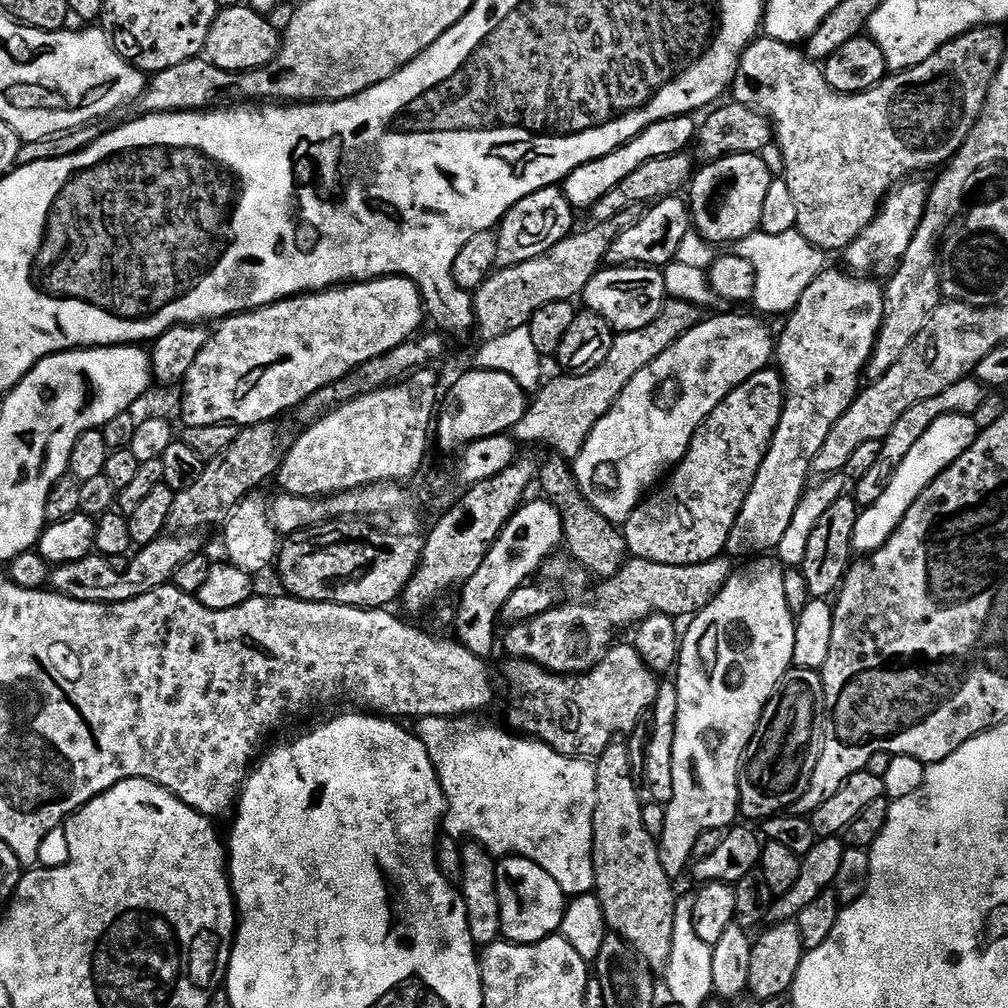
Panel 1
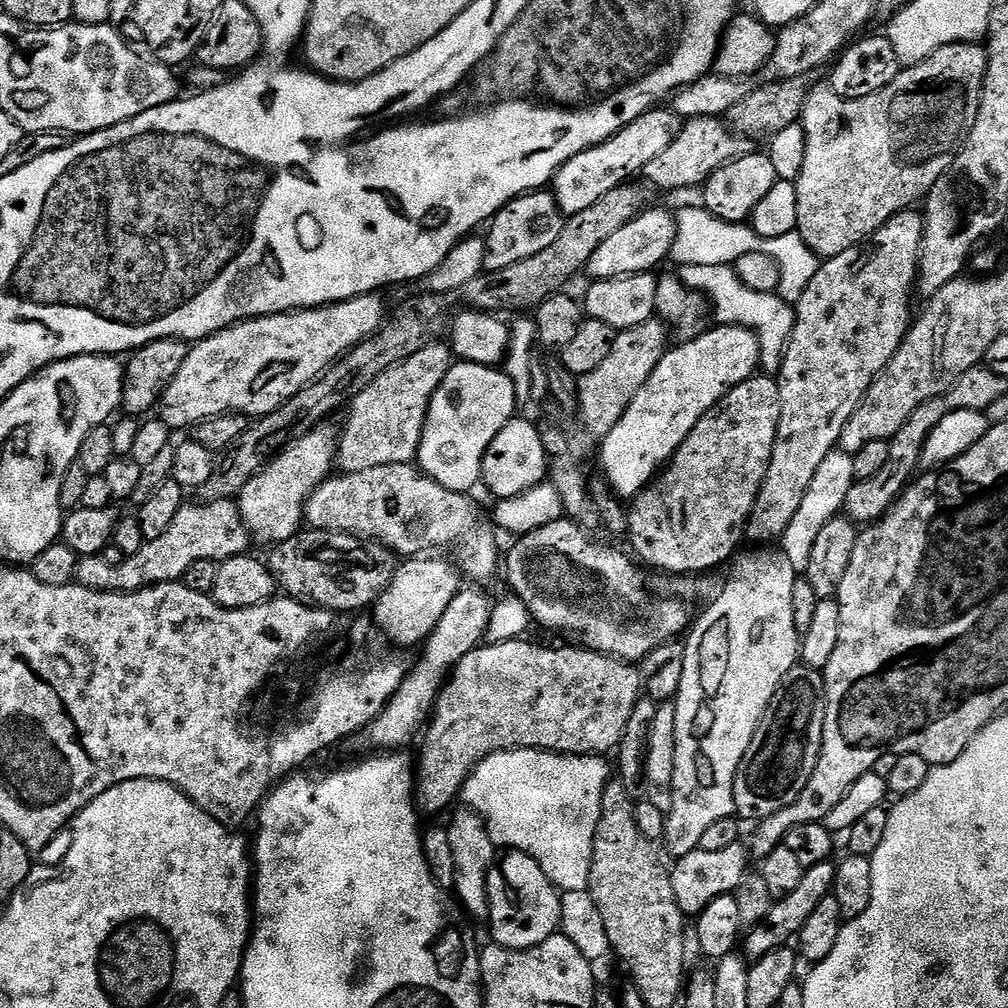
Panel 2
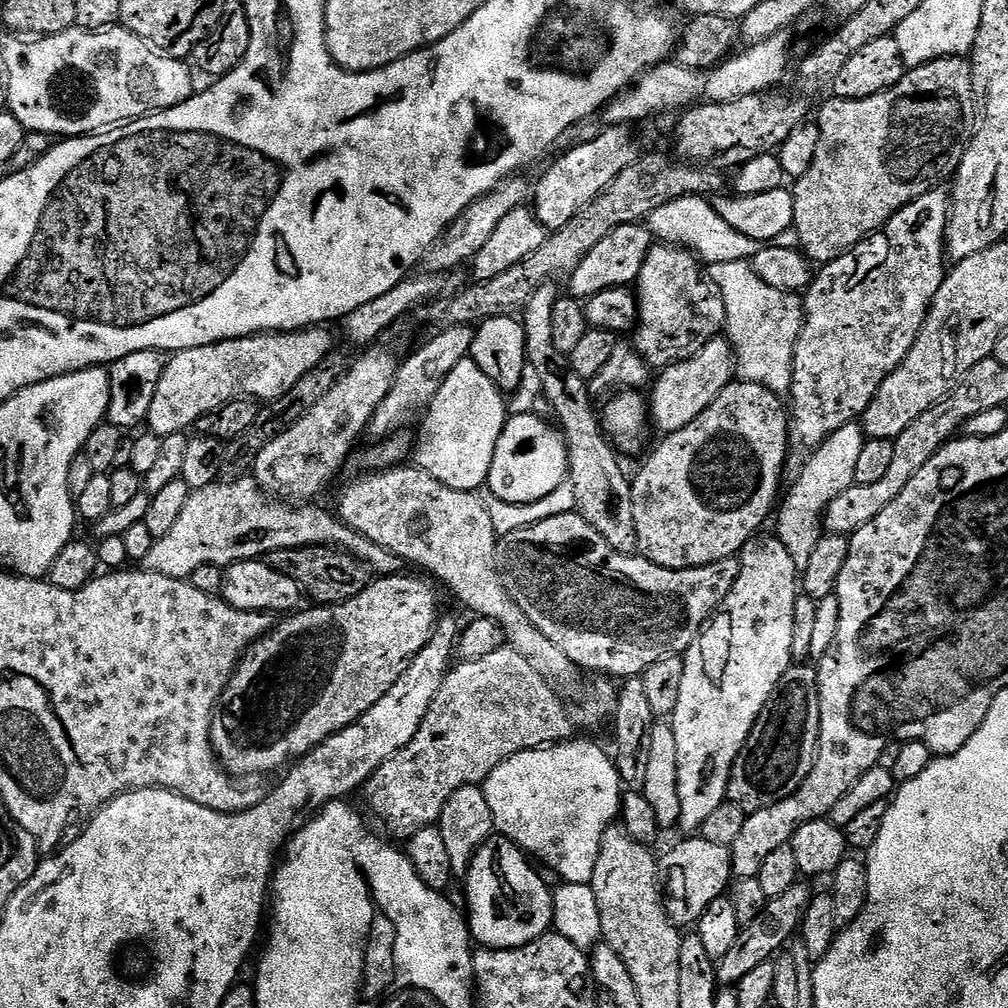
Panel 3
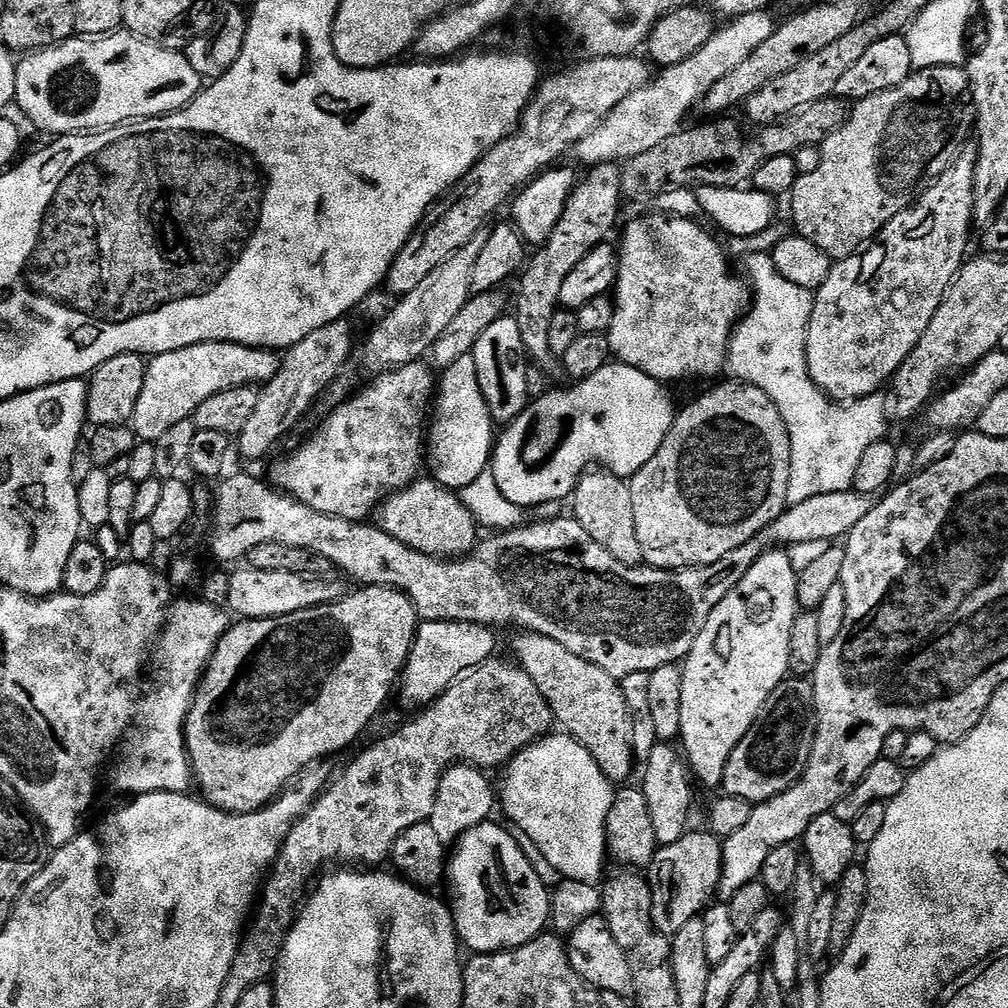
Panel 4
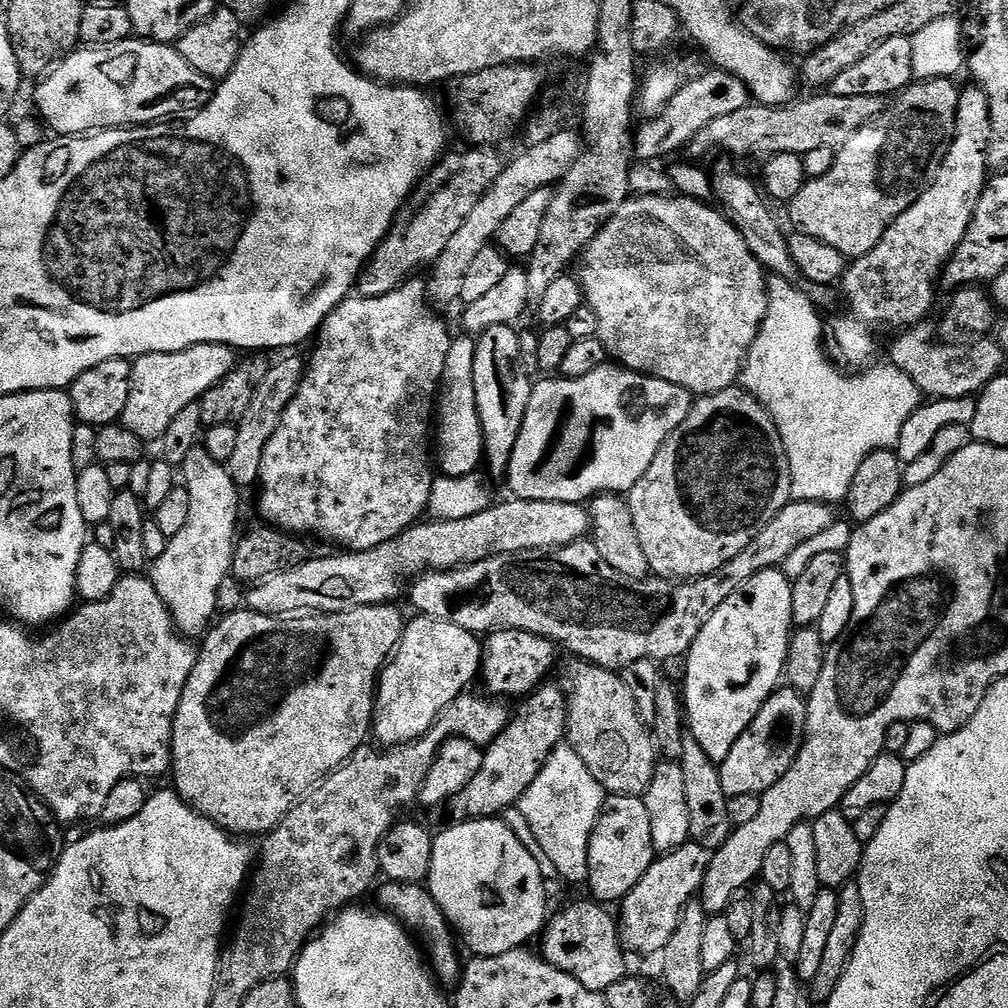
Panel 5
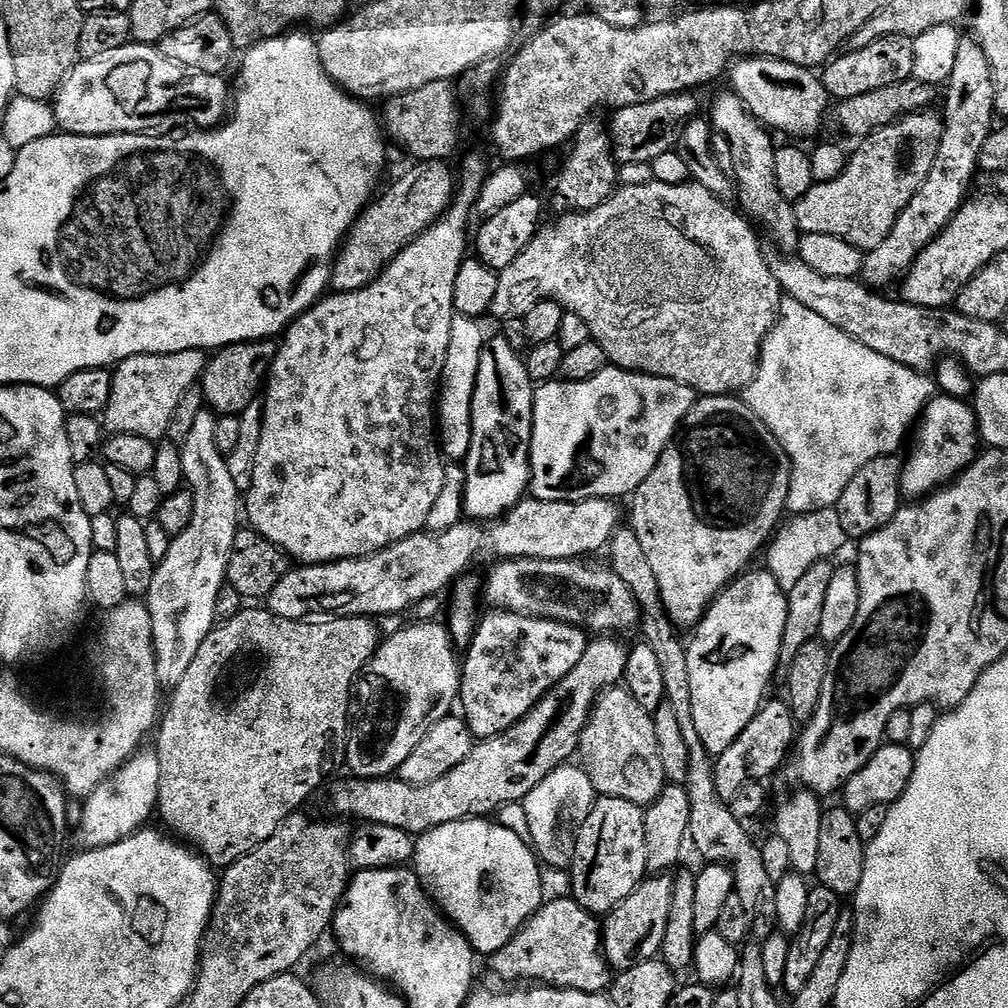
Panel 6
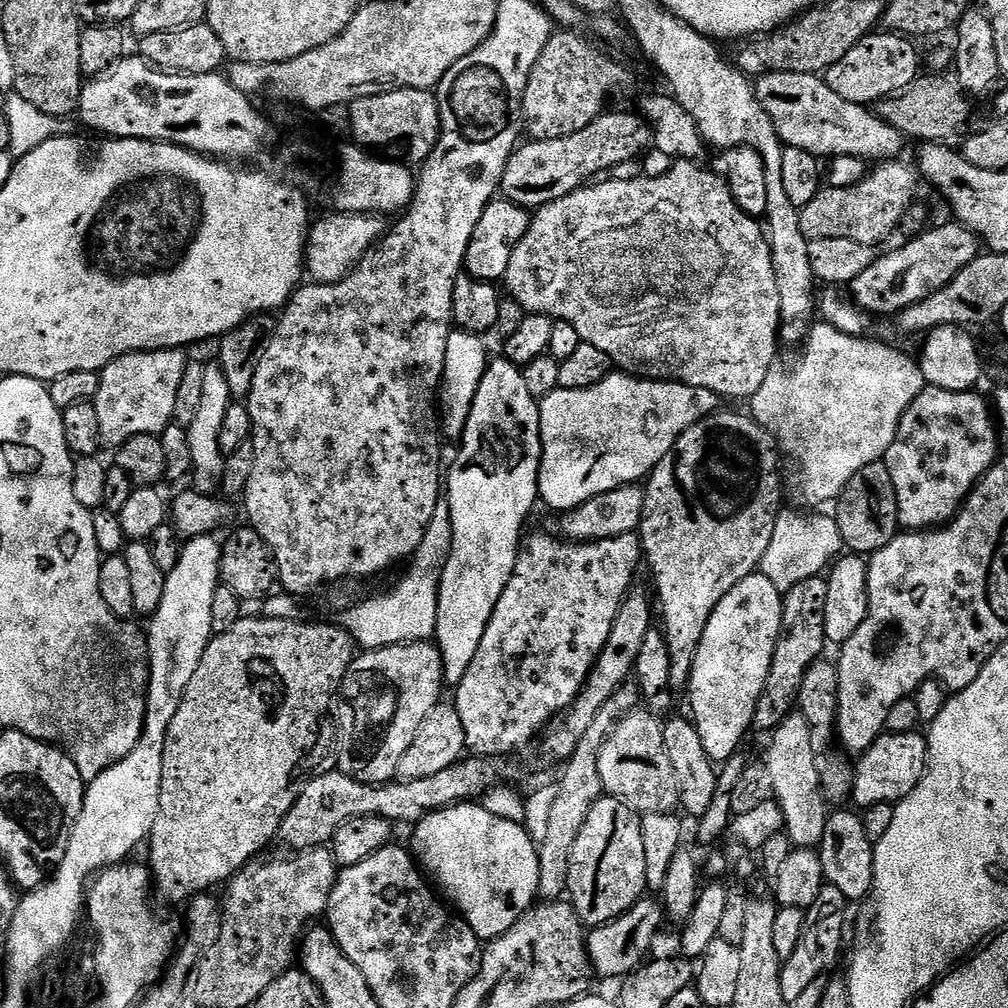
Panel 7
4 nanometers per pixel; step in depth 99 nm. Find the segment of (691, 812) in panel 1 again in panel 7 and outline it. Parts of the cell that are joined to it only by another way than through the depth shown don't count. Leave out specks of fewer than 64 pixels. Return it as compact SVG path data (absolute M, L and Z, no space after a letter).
M753 574L742 578L710 614L706 634L698 646L692 671L692 712L698 738L714 762L723 762L741 751L740 743L752 728L754 710L770 674L774 646L782 626L782 593L770 578Z

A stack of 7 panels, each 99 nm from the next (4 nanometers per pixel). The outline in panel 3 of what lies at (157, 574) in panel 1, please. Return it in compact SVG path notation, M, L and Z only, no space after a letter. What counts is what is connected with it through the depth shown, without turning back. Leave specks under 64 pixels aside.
M225 479L205 488L189 491L186 506L182 506L182 514L178 514L178 522L174 522L174 530L170 530L170 534L162 538L153 540L150 554L146 554L142 561L143 567L154 574L162 574L175 580L188 580L194 574L194 570L198 570L198 566L213 564L225 569L229 564L236 564L239 560L259 560L267 557L269 552L287 548L335 548L355 556L377 577L394 576L401 571L402 562L393 552L370 542L362 533L355 532L350 526L343 524L339 516L331 511L328 513L322 508L312 508L316 506L289 506L284 502L273 502L256 485L255 479L247 479Z

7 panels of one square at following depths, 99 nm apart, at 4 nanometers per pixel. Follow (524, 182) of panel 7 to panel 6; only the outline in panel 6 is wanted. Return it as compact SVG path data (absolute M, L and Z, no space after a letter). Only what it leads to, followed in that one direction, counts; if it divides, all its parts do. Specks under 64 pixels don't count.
M679 92L676 96L658 98L654 102L642 102L638 106L617 108L611 113L610 135L612 154L617 165L628 163L651 164L654 158L673 151L682 125L700 112L700 104L692 92Z

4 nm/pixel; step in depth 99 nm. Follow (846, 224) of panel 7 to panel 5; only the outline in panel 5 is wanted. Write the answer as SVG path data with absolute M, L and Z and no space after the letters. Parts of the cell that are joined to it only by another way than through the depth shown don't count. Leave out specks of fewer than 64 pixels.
M951 79L922 80L913 82L899 93L885 107L884 113L877 120L862 126L835 153L835 160L830 170L821 177L809 179L794 194L786 212L792 219L793 229L806 234L810 238L818 238L818 242L826 242L826 246L834 246L838 254L842 254L849 261L862 258L882 242L886 230L934 182L942 162L946 158L946 150L952 145L954 126L958 118L958 98L961 89L955 88Z

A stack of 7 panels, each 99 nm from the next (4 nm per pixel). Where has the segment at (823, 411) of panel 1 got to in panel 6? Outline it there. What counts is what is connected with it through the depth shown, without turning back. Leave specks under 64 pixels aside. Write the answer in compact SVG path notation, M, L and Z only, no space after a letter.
M962 38L958 42L958 55L954 61L954 74L950 74L946 91L943 93L942 119L944 133L938 146L938 158L930 166L930 178L922 182L918 194L910 198L906 210L894 222L894 230L873 252L864 257L862 279L865 284L876 290L888 290L892 283L908 273L912 263L934 242L934 238L955 218L965 200L969 199L968 187L976 176L976 167L984 156L988 135L994 131L992 116L996 111L996 87L992 81L992 67L986 59L986 50L974 38Z

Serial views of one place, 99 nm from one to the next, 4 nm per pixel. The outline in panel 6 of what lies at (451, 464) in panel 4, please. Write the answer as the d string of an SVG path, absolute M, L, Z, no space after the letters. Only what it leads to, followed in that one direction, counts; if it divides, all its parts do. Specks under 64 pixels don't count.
M457 314L452 317L450 350L446 350L446 366L442 370L438 385L438 443L441 453L449 461L464 461L470 450L472 407L478 382L478 358L482 354L486 339L486 333L480 329L480 324L479 319L470 316Z

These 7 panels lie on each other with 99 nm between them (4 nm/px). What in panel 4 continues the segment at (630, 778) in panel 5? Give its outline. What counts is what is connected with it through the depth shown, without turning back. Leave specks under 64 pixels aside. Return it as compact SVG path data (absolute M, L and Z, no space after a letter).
M521 631L512 640L515 659L538 686L542 698L552 711L552 719L562 727L563 735L574 739L588 751L598 764L604 777L620 786L632 776L632 715L622 698L620 681L606 674L602 666L588 664L586 658L570 654L552 638L537 636L534 632Z

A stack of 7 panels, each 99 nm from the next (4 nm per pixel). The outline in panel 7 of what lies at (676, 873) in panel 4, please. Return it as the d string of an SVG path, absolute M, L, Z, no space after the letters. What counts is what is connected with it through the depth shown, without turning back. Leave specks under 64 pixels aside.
M645 898L639 900L626 914L622 914L609 924L593 927L587 933L588 937L588 960L592 964L592 971L597 977L605 976L612 980L632 975L641 964L649 959L648 951L660 932L660 927L665 927L666 917L659 899Z

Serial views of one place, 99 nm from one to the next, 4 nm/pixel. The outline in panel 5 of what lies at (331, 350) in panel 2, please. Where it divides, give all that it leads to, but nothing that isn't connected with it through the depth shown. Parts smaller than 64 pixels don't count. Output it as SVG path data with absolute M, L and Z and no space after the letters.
M199 344L177 352L159 352L139 357L132 364L132 385L122 423L145 442L166 434L166 426L178 418L186 406L199 402L222 378L232 373L238 363L238 352L227 344Z

